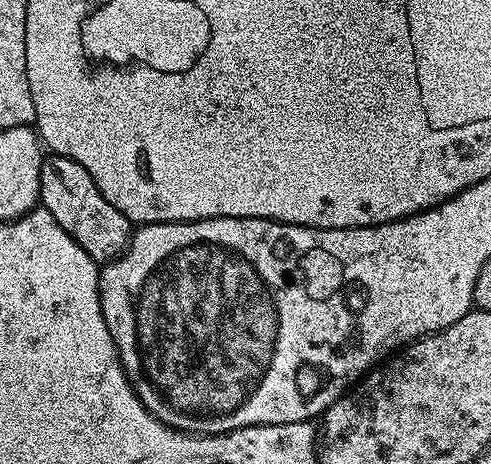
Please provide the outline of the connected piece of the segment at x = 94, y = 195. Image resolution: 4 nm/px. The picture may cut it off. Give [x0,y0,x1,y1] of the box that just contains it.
[38,154,132,265]

